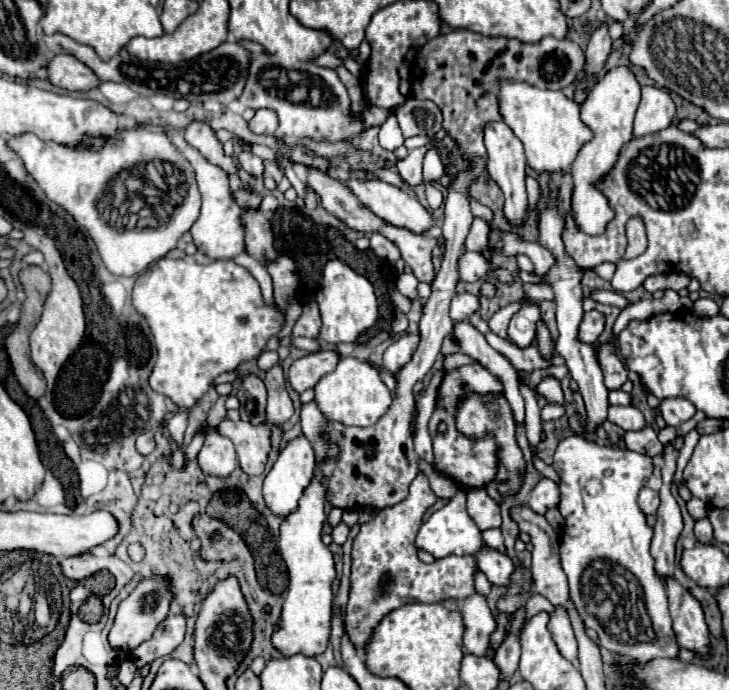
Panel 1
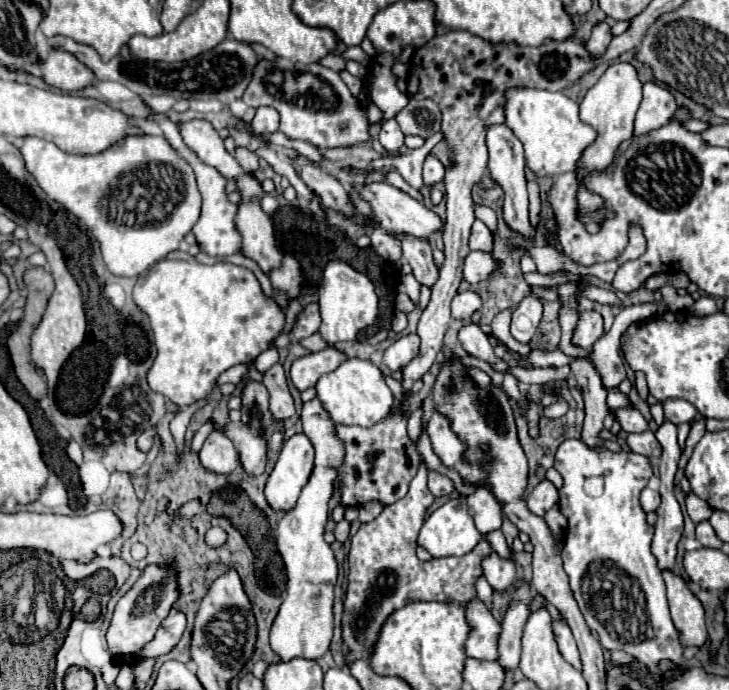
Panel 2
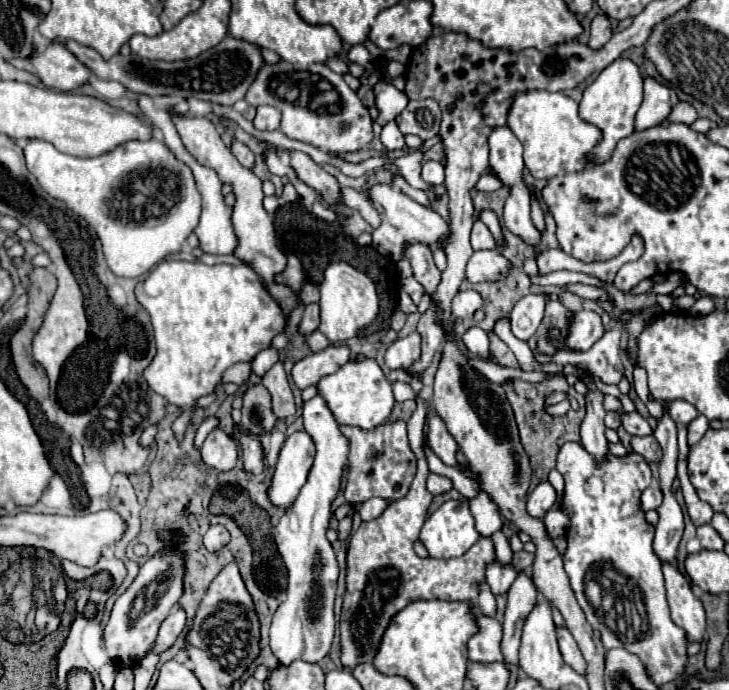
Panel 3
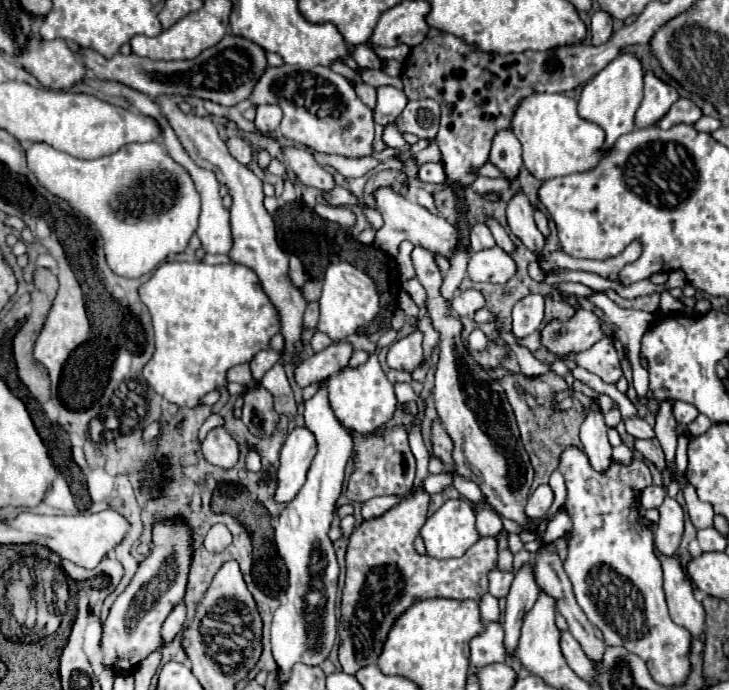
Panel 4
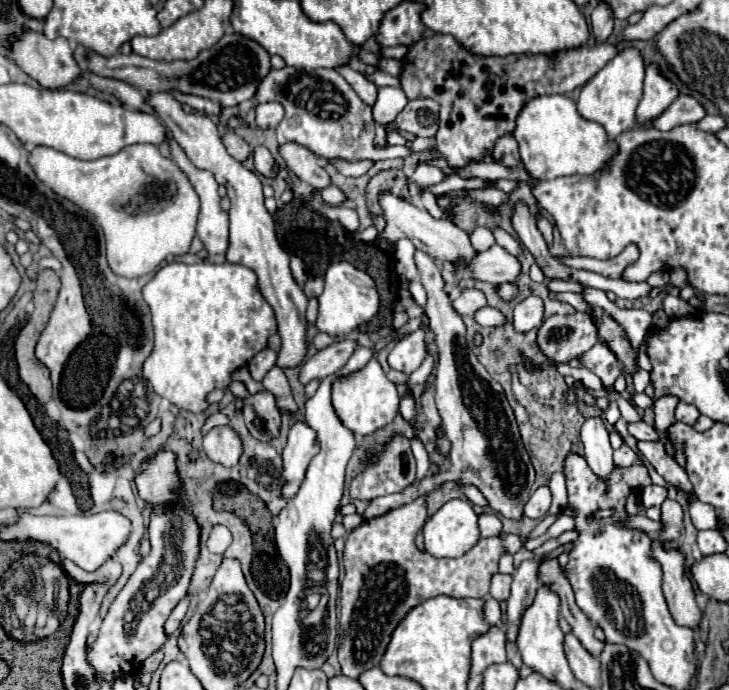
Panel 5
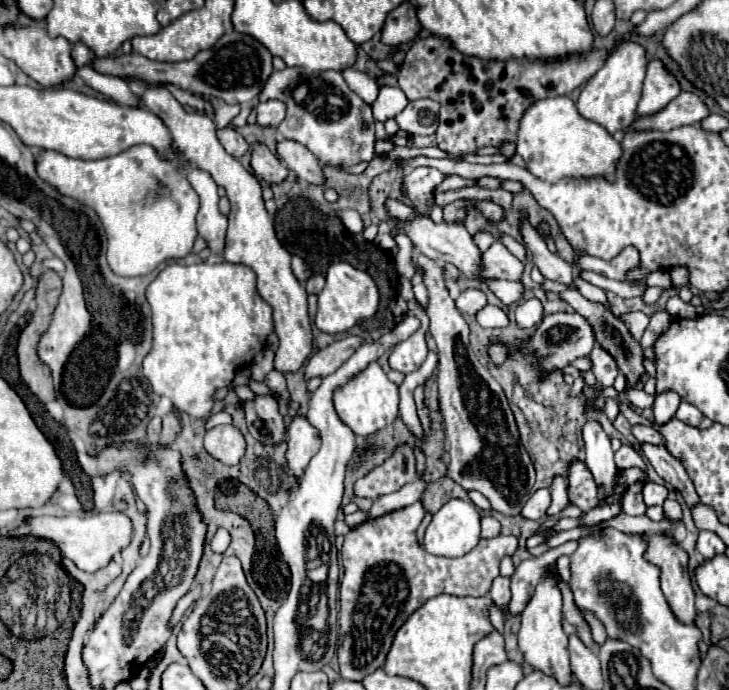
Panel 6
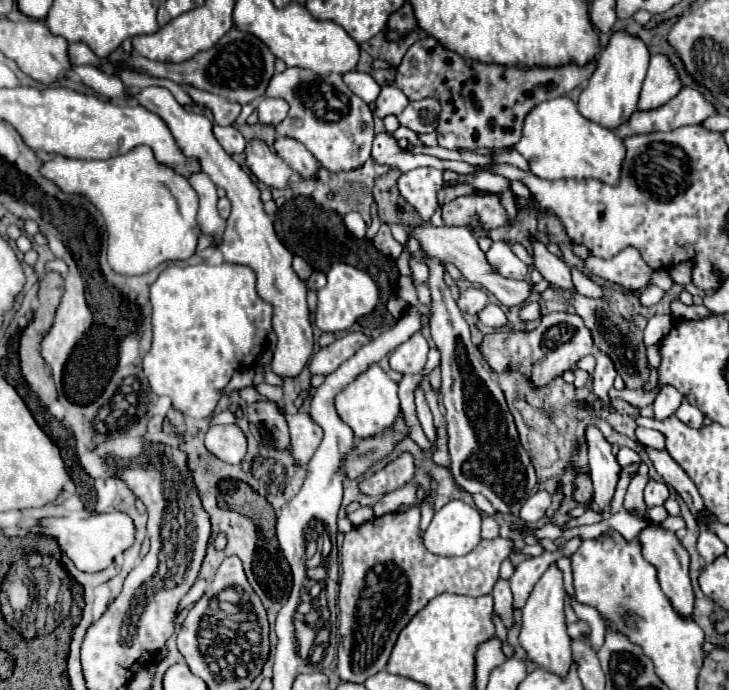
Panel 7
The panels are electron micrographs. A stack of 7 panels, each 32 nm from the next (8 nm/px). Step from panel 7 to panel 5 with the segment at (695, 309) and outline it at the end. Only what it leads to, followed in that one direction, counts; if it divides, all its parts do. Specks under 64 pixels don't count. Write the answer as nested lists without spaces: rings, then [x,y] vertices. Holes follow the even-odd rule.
[[[669,285],[664,290],[670,294],[670,296],[666,296],[666,300],[664,300],[664,312],[666,312],[670,318],[694,316],[694,312],[696,312],[696,310],[694,310],[694,308],[692,308],[688,302],[684,302],[684,300],[680,298],[679,288]]]

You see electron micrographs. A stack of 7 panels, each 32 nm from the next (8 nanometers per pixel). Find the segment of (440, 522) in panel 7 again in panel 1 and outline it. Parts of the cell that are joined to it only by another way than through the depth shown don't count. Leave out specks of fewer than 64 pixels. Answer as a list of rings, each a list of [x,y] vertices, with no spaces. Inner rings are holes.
[[[458,490],[458,494],[440,510],[436,510],[420,528],[416,536],[416,546],[430,552],[434,558],[444,558],[444,556],[464,556],[464,554],[474,554],[478,552],[482,544],[482,534],[476,528],[474,520],[466,512],[466,492]]]

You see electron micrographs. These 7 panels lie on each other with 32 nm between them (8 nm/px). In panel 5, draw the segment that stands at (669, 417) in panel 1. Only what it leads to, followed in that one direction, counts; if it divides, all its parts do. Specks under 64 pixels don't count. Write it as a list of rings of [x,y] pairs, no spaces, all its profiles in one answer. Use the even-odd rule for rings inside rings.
[[[680,402],[680,404],[678,404],[678,408],[676,408],[676,420],[694,426],[694,424],[698,422],[698,418],[700,418],[700,412],[698,412],[696,406],[686,404],[686,402]]]

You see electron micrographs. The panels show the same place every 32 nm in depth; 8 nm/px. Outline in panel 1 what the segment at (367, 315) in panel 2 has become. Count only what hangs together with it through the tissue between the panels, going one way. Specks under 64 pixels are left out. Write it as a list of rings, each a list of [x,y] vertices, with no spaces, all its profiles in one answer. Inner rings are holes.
[[[330,260],[324,266],[322,286],[316,294],[316,302],[322,314],[322,328],[320,340],[326,344],[340,344],[340,342],[354,342],[360,332],[370,328],[378,318],[378,300],[374,294],[374,286],[370,280],[358,272],[354,272],[348,264],[340,260]]]

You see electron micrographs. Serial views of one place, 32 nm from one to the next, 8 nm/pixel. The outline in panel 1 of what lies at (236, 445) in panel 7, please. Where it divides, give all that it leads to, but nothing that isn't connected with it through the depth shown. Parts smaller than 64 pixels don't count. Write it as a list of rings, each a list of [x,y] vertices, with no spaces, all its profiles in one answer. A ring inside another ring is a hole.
[[[210,430],[198,454],[198,464],[206,474],[230,476],[238,468],[234,444],[226,436],[220,436],[220,432]]]

